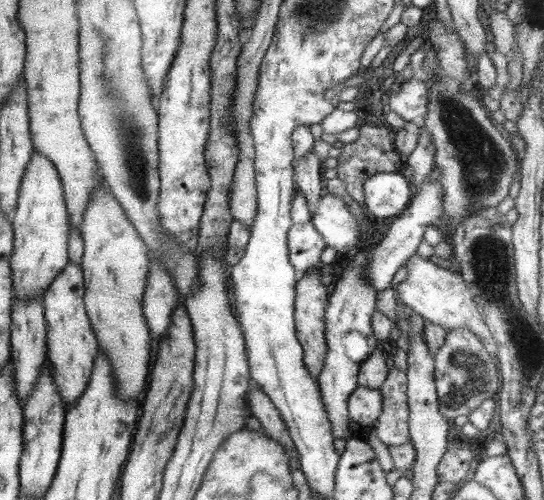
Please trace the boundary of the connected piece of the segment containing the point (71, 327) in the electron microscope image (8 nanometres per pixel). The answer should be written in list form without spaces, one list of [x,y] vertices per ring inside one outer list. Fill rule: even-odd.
[[[69,262],[41,299],[47,327],[47,359],[49,365],[53,367],[51,376],[66,411],[80,399],[83,391],[86,391],[95,359],[100,352],[86,313],[84,294],[83,269],[80,265]]]

